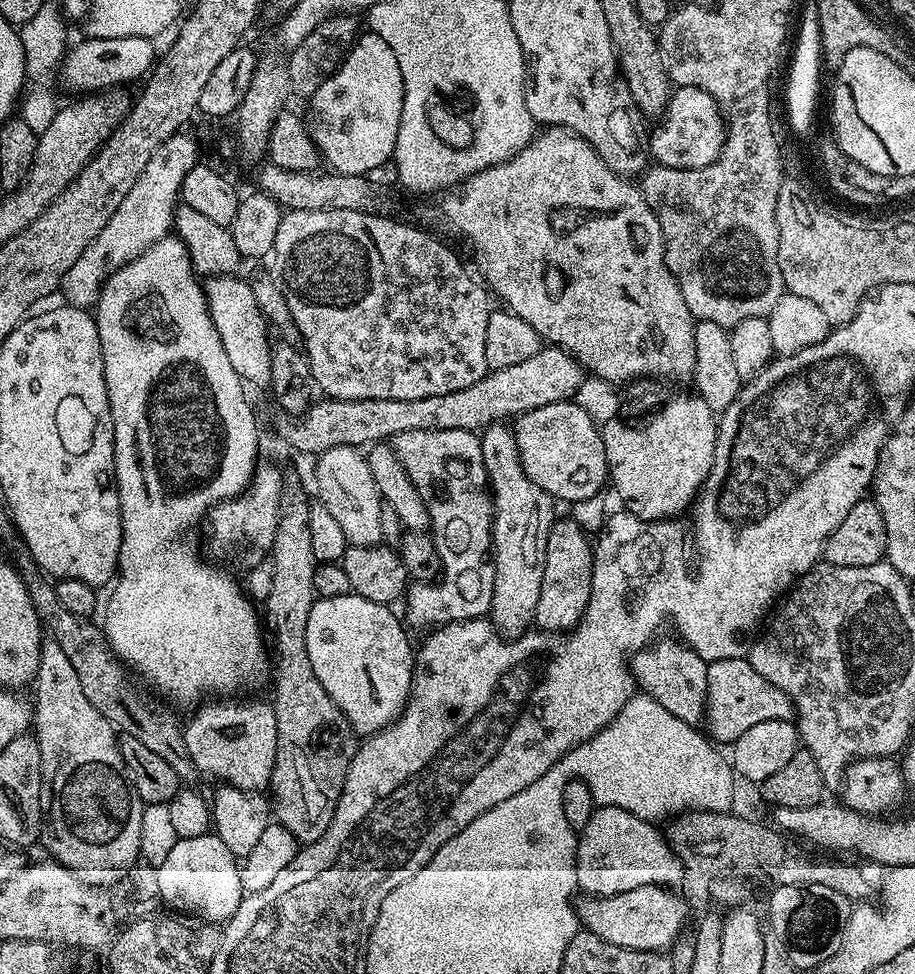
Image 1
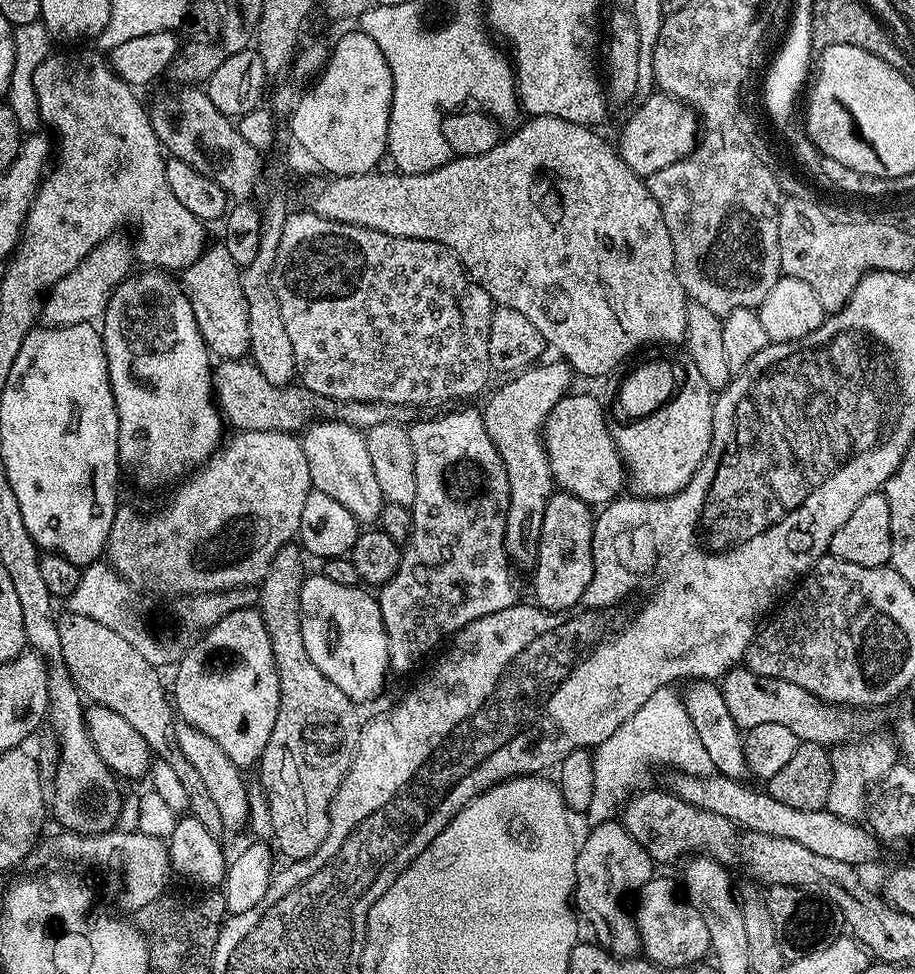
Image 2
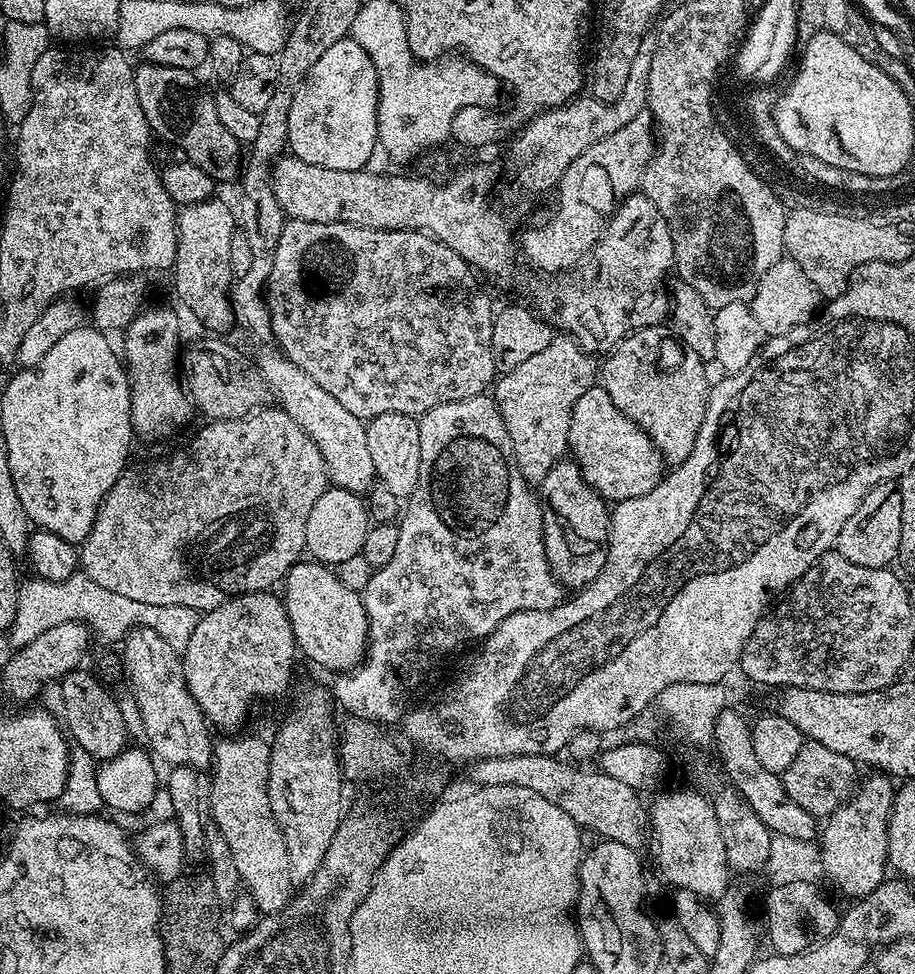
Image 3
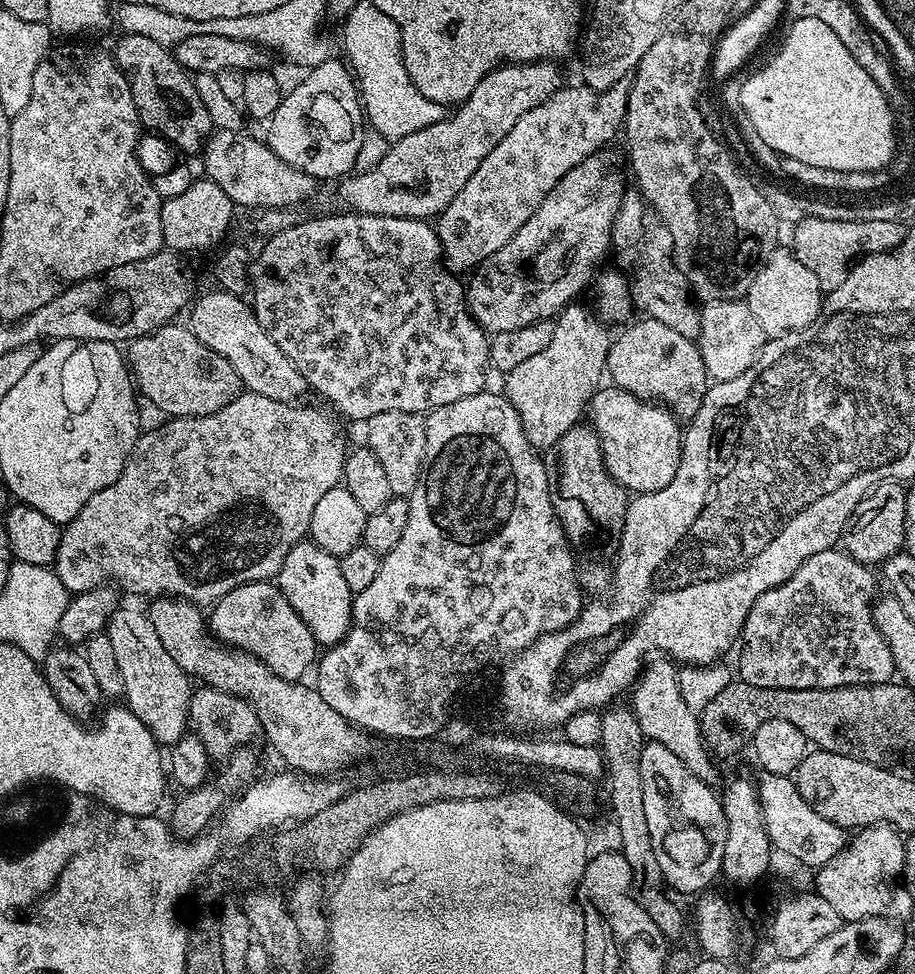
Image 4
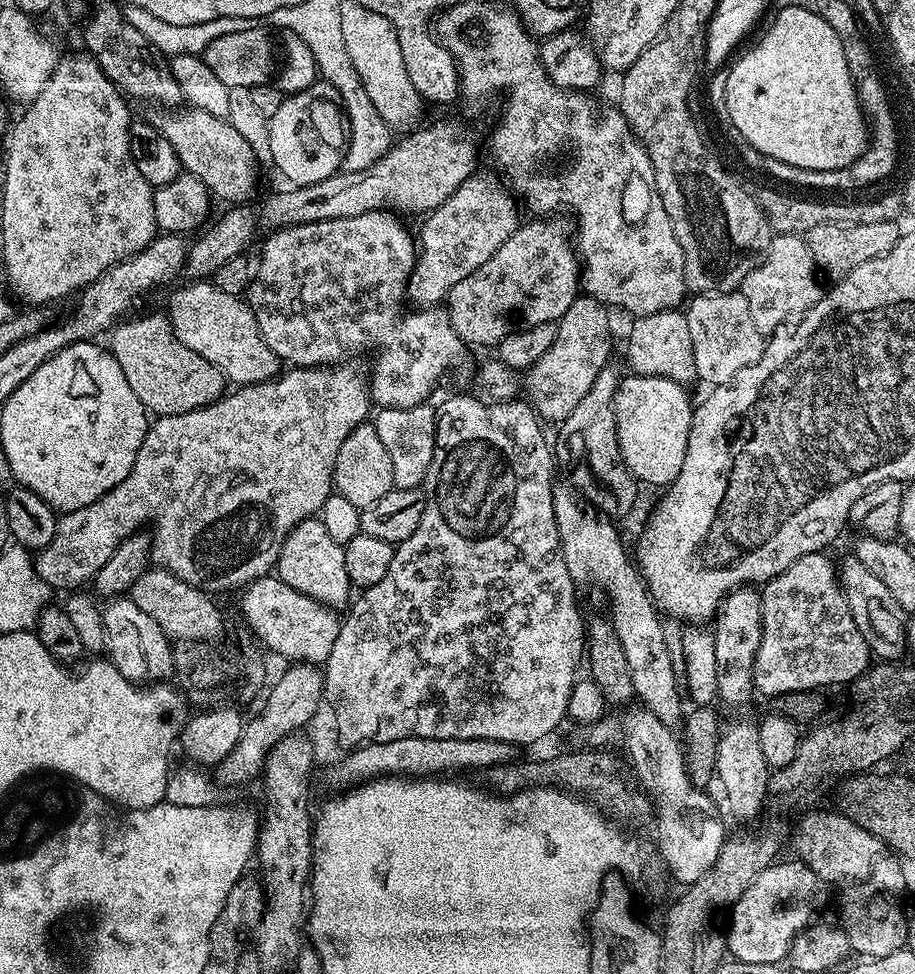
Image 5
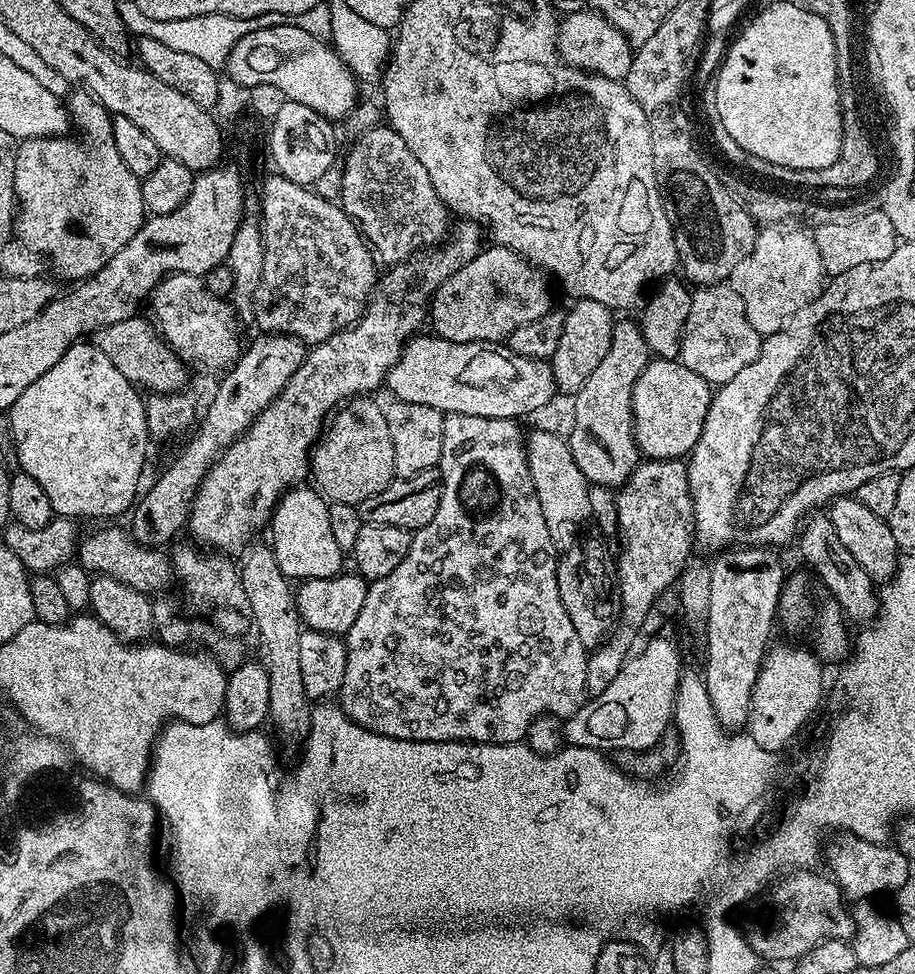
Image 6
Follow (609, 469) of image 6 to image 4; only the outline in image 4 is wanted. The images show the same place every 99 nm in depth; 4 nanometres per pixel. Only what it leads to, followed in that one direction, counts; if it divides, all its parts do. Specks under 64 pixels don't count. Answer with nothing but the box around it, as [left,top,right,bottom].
[543,422,630,552]

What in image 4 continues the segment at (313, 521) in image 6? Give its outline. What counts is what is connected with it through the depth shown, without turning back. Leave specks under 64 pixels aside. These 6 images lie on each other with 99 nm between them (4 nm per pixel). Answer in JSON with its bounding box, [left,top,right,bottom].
[278,538,354,645]

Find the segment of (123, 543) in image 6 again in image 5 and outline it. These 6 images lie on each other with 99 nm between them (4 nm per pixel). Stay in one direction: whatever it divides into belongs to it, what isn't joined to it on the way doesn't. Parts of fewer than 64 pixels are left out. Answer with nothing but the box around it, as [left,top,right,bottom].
[130,566,224,642]

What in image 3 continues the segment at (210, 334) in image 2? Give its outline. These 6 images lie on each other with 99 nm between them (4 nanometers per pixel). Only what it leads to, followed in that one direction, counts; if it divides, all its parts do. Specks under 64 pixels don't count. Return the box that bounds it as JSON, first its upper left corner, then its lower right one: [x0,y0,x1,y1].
[171,198,238,334]

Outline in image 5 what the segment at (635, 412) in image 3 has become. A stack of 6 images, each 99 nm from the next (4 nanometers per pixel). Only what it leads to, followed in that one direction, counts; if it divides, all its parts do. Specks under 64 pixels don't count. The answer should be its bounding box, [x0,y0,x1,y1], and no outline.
[628,310,696,386]

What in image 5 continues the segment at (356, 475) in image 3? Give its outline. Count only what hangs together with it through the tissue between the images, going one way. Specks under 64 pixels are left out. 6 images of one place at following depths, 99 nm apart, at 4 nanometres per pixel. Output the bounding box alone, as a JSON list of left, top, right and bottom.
[166,278,282,386]

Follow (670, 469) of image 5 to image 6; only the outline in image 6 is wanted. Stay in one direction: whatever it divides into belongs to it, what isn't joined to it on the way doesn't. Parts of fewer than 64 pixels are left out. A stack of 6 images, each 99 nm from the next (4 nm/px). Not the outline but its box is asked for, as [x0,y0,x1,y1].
[632,359,713,460]

